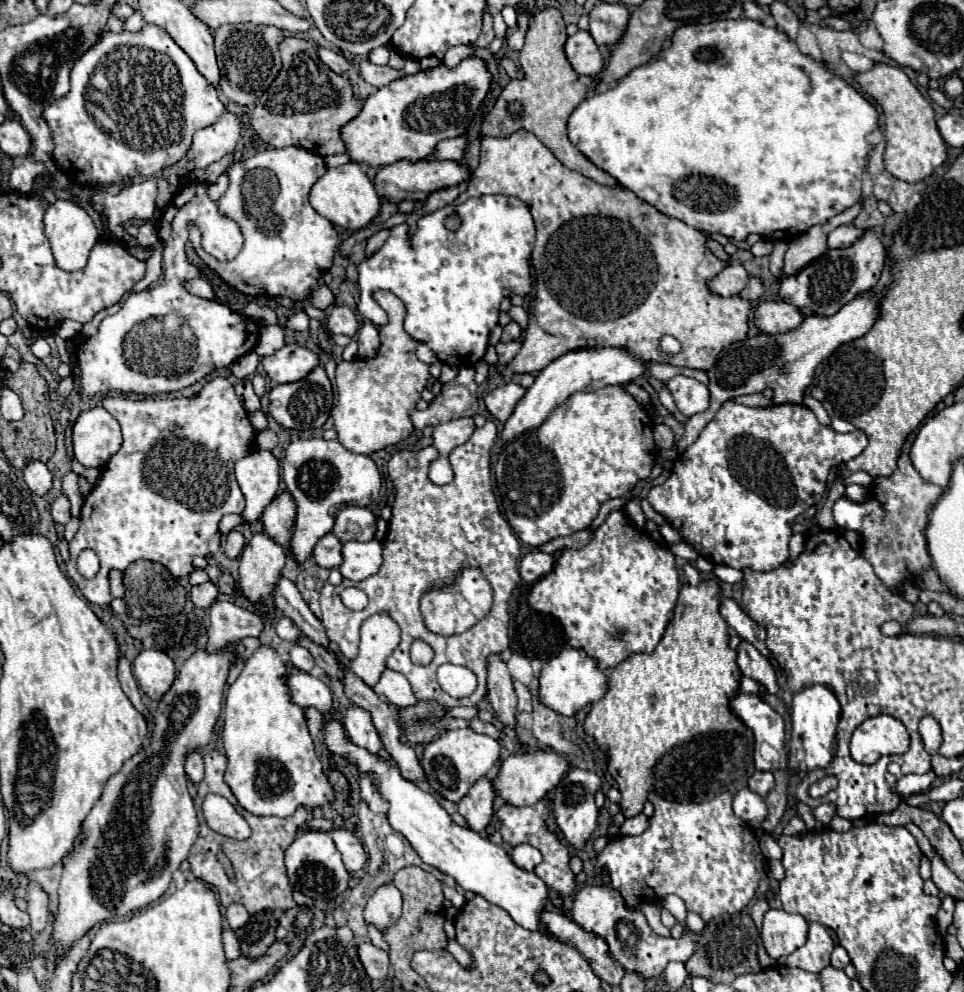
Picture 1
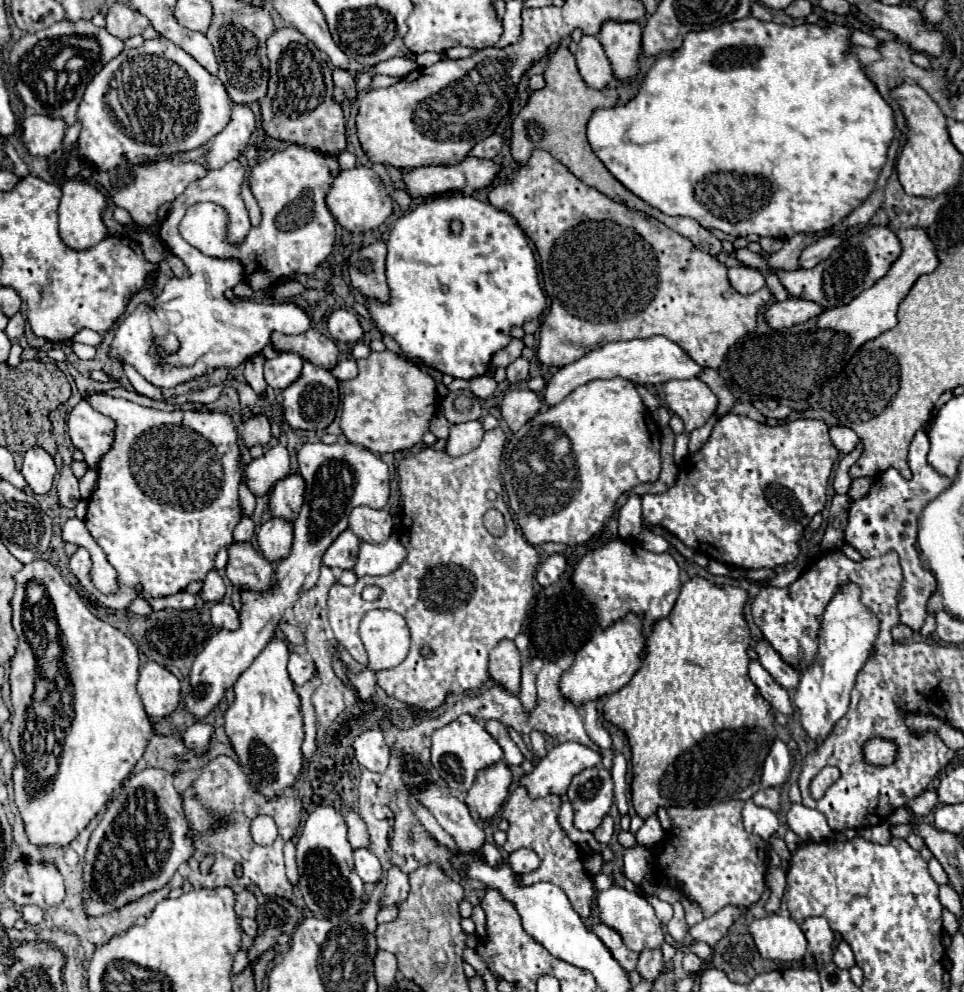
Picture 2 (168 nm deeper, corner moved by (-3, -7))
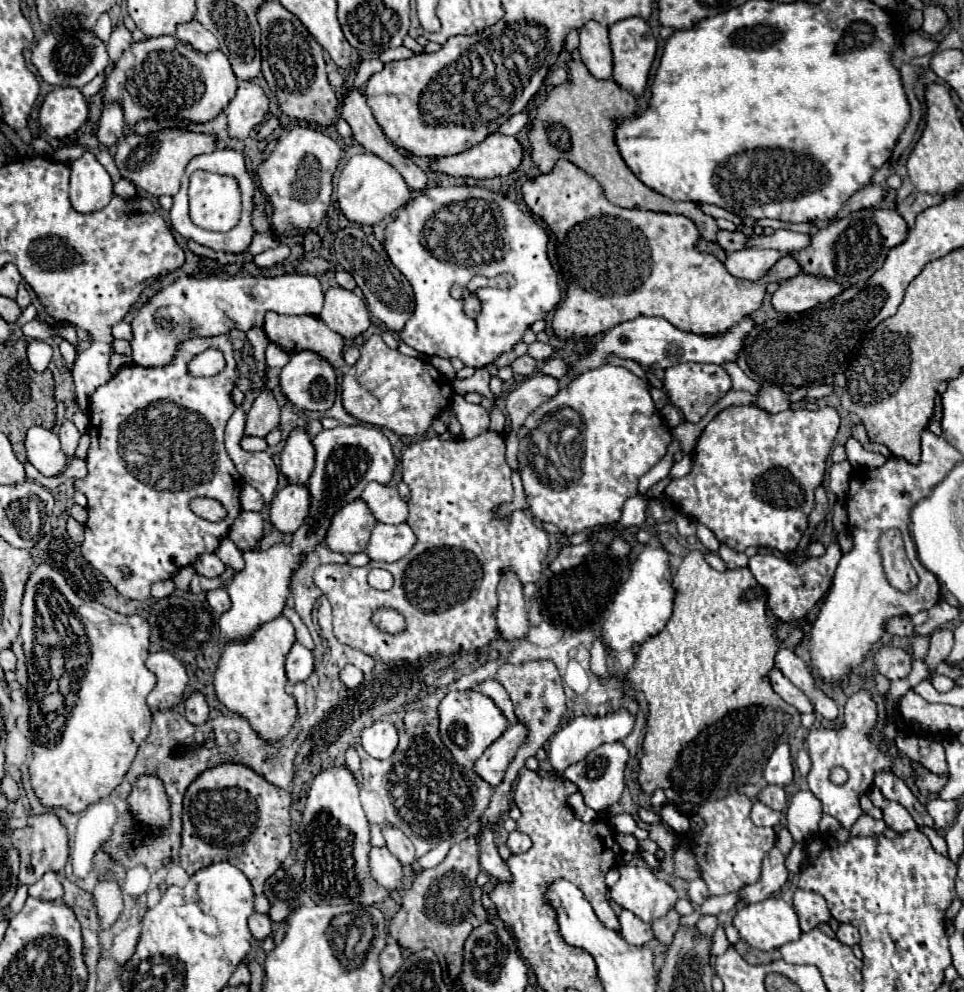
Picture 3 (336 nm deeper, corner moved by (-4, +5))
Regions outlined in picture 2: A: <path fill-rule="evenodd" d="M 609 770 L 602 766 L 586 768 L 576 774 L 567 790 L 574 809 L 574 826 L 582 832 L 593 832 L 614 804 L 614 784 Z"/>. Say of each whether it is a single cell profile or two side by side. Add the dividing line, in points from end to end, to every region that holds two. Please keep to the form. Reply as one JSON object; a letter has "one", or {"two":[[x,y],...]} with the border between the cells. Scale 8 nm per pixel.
{"A":"one"}

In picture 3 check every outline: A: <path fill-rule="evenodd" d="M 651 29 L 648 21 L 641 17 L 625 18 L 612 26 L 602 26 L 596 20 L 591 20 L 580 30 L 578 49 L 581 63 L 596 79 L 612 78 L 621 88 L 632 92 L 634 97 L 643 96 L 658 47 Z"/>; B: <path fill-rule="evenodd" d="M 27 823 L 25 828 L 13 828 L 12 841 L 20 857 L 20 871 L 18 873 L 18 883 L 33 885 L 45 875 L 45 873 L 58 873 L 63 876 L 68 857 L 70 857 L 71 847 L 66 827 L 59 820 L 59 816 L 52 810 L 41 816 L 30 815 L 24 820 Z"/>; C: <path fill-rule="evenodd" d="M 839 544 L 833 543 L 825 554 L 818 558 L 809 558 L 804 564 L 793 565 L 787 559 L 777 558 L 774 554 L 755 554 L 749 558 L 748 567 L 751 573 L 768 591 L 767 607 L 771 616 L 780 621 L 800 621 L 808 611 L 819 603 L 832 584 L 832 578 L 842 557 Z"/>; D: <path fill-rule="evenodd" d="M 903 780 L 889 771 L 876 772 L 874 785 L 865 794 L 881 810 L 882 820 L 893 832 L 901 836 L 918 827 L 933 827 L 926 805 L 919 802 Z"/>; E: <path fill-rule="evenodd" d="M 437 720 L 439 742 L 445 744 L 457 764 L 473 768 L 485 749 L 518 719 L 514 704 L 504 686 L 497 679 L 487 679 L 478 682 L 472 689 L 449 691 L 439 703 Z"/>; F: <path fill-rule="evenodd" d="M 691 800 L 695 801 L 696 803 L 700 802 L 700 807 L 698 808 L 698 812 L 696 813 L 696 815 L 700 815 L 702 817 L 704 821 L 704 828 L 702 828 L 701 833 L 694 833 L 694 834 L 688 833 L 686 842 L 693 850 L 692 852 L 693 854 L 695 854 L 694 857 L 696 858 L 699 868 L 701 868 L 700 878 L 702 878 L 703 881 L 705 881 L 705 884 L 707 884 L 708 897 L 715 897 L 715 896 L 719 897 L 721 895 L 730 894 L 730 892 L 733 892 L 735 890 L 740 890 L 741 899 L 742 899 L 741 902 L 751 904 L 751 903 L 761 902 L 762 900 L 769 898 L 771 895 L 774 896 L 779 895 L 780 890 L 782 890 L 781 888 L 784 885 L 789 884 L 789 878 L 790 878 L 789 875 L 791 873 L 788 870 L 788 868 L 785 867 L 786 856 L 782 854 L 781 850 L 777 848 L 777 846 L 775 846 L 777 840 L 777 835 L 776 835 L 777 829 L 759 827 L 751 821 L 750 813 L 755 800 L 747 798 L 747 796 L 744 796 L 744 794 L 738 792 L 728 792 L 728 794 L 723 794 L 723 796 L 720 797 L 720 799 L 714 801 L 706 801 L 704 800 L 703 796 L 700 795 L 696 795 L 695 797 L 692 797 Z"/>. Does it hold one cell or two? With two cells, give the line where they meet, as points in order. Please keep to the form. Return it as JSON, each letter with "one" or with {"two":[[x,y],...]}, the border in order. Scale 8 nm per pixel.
{"A":{"two":[[608,26],[608,38],[613,64],[612,77]]},"B":"one","C":"one","D":{"two":[[874,785],[886,798],[896,801],[918,826]]},"E":{"two":[[474,688],[484,693],[500,709],[510,723]]},"F":{"two":[[775,846],[763,857],[758,878],[753,883],[744,885],[739,889]]}}

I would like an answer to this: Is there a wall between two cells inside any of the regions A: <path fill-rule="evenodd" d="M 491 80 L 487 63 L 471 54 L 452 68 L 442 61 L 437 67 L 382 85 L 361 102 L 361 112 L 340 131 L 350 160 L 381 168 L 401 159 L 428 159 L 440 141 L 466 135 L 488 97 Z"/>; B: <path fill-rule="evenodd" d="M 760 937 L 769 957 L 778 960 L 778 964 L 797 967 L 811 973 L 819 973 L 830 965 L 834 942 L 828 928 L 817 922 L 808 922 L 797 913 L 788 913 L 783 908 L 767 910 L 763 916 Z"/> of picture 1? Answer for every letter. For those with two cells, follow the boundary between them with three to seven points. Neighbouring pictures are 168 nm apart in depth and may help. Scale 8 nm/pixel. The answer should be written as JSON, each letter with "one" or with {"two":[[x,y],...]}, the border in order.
{"A":"one","B":{"two":[[808,922],[805,942],[778,960]]}}

